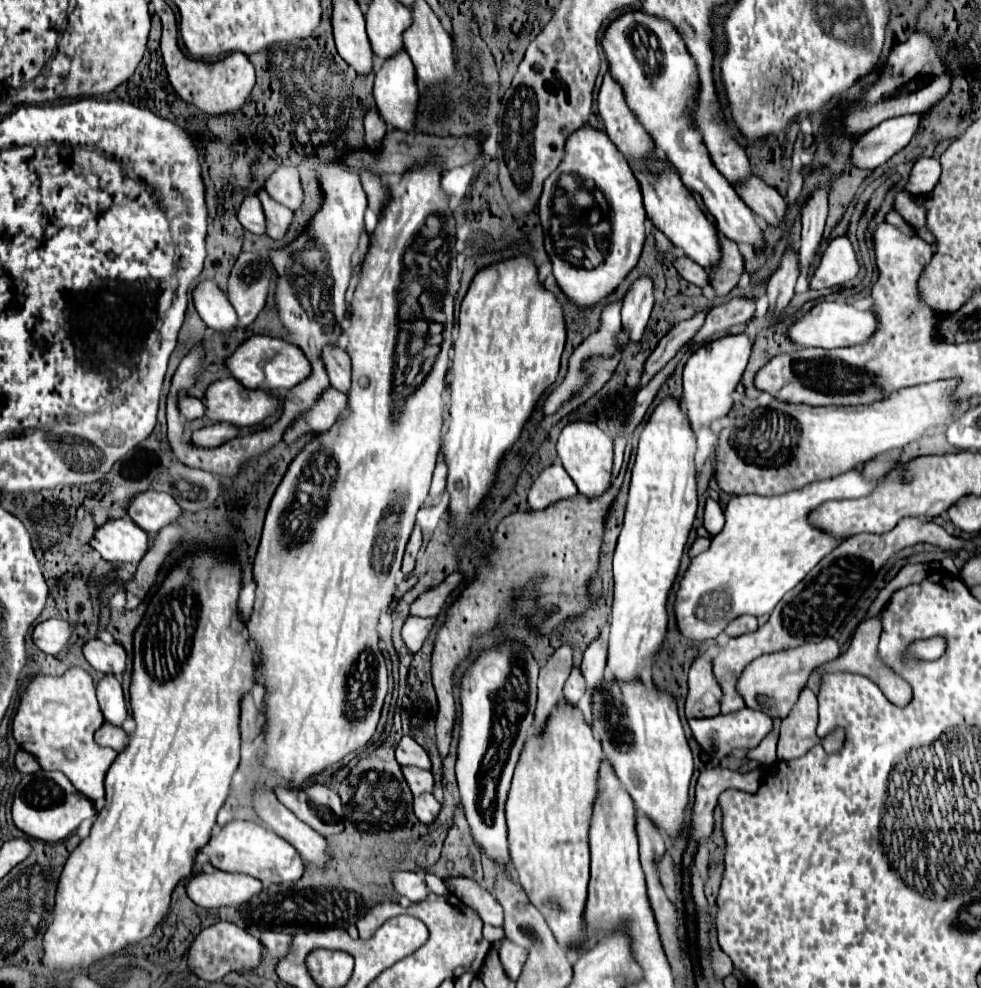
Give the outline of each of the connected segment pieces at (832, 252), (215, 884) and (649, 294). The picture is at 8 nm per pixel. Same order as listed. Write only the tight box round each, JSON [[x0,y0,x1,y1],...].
[[810,236,858,290],[186,866,262,908],[622,276,654,342]]

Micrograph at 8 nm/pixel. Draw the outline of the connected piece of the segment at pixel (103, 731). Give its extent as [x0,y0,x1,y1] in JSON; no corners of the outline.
[96,724,128,752]

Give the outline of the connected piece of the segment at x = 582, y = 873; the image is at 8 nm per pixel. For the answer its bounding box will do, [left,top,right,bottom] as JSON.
[506,698,602,954]

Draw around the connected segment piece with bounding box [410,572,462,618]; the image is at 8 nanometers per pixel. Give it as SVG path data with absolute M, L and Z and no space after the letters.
M452 572L444 578L444 582L440 582L438 586L426 590L424 594L420 594L412 604L410 604L410 616L420 616L420 618L430 618L430 616L436 616L446 598L450 596L450 592L460 584L462 576L458 572Z

